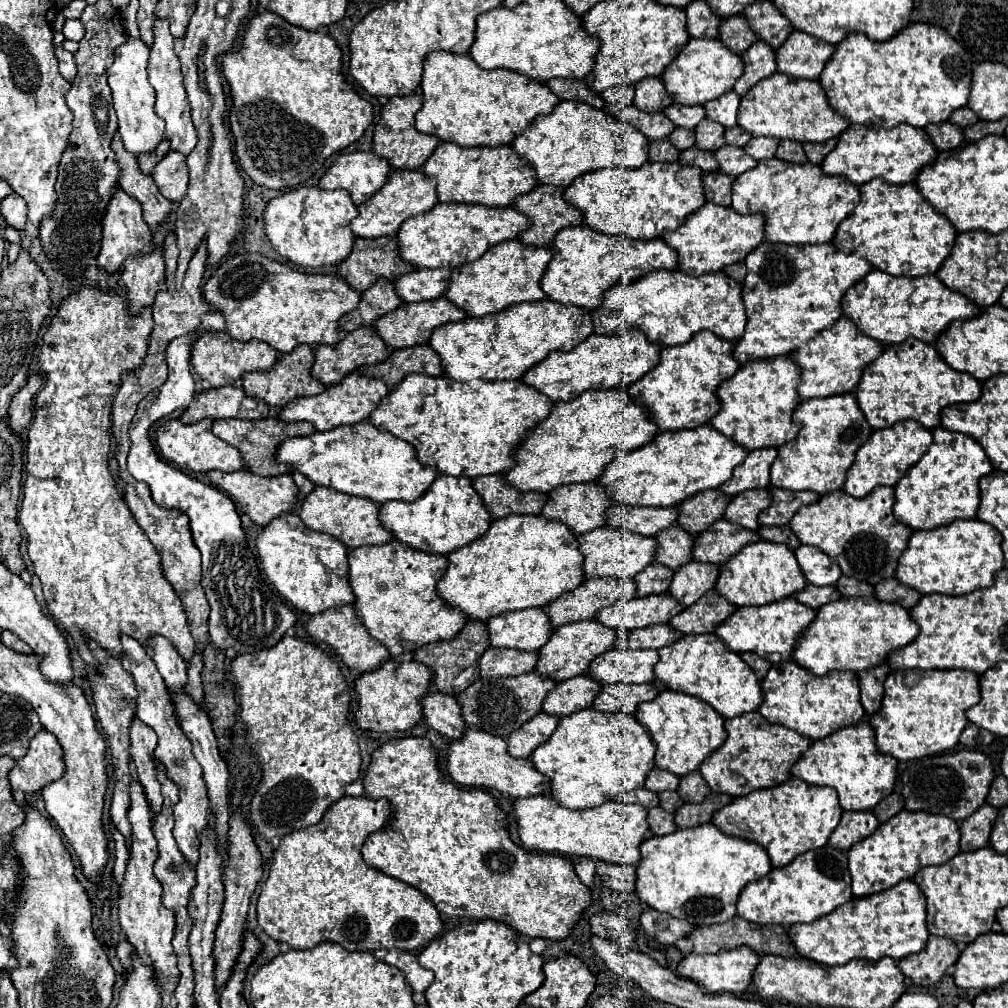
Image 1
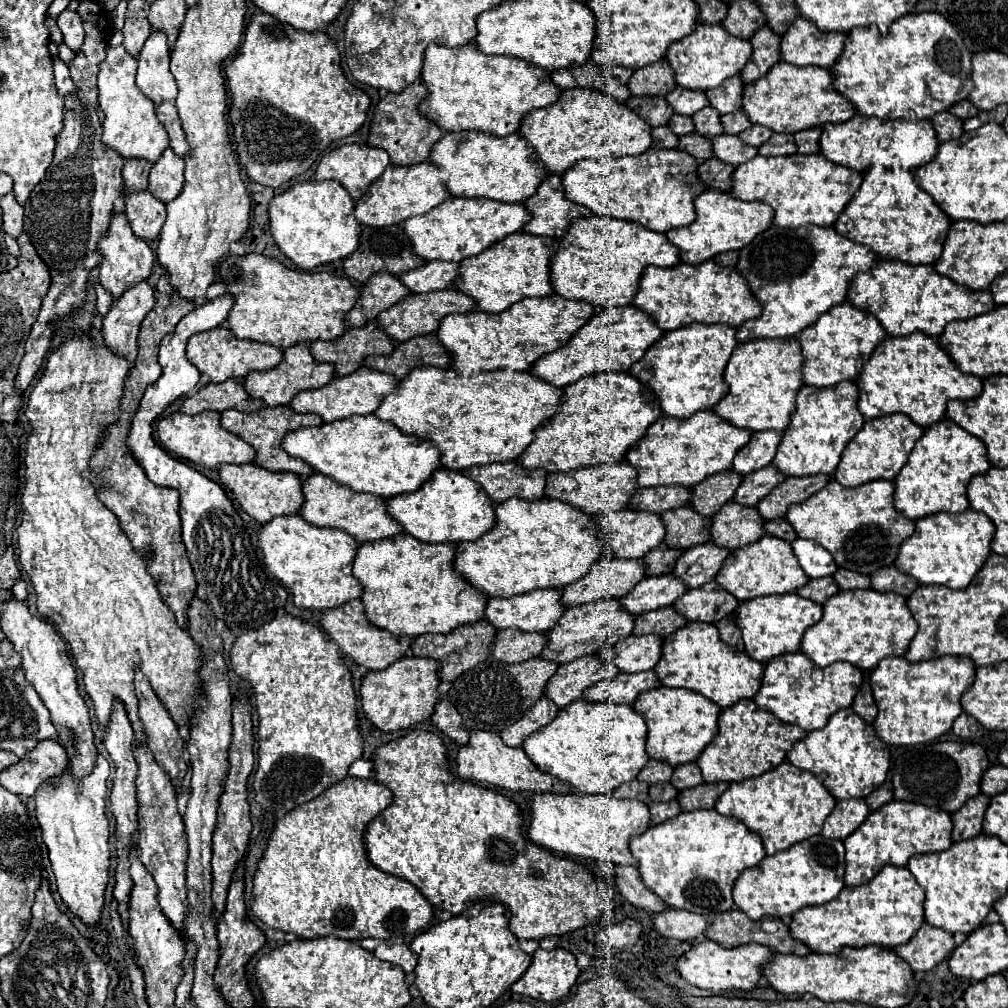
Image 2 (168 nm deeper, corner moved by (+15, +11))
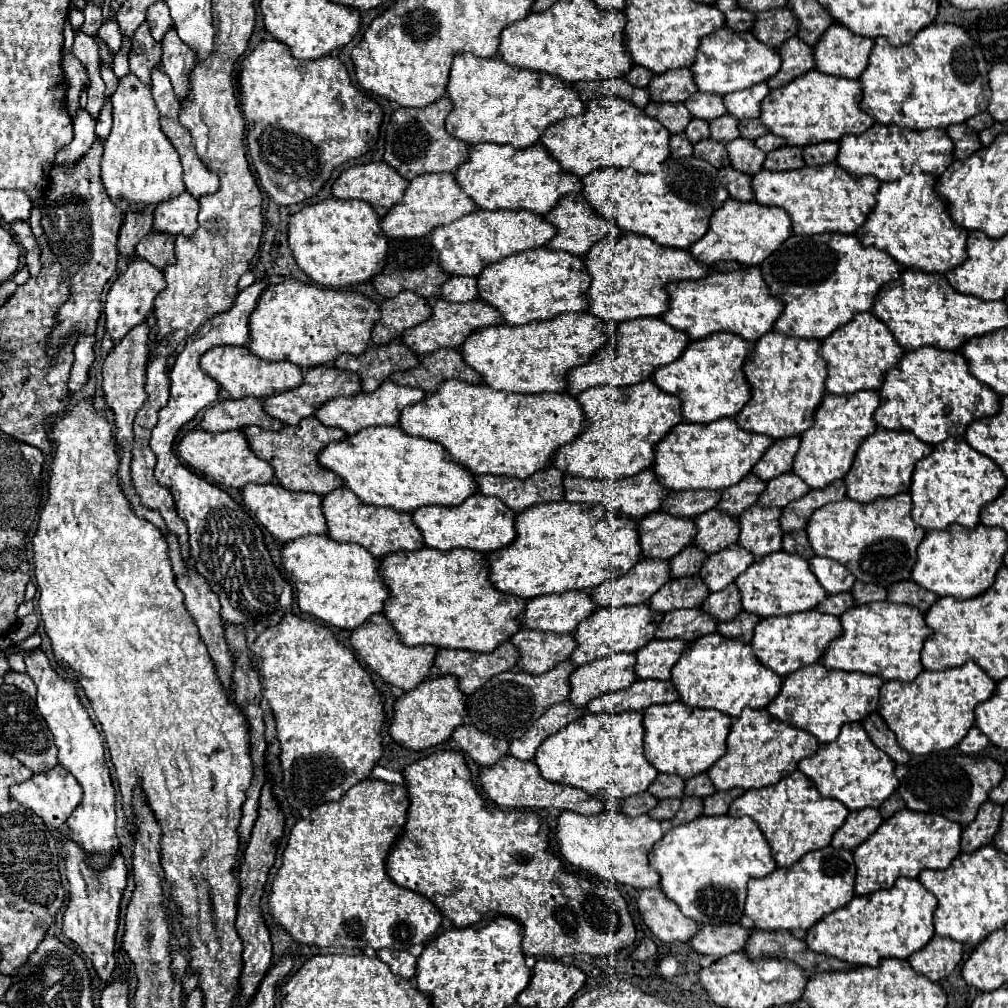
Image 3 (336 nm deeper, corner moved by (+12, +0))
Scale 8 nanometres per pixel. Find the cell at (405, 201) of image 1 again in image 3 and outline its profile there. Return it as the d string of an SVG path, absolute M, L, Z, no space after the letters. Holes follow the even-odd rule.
M426 173L410 181L410 187L404 193L404 199L382 217L382 231L396 237L424 237L440 225L448 225L468 213L478 211L478 205L466 195L466 191L456 183L454 173Z

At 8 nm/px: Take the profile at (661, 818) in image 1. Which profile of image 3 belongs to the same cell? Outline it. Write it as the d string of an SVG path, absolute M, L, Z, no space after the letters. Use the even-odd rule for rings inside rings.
M682 797L682 807L680 811L676 813L674 819L668 821L670 827L676 827L676 825L684 825L688 821L694 821L696 817L702 815L702 799L696 799L696 797Z

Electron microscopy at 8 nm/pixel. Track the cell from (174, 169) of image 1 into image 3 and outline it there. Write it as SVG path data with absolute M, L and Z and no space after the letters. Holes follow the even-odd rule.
M186 191L176 199L164 201L154 209L154 229L172 237L192 237L198 221L198 201Z

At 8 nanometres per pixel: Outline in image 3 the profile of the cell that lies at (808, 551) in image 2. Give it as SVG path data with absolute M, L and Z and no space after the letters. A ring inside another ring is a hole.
M816 555L810 559L810 565L812 565L812 571L818 577L820 585L832 595L836 595L840 591L850 591L856 581L856 577L850 571L846 571L844 565L836 563L834 559Z

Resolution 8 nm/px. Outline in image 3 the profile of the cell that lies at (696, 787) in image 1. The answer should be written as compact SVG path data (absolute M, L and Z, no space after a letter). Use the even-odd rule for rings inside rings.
M700 773L692 779L686 781L686 791L684 795L694 795L694 797L708 797L712 795L716 789L714 789L714 783L710 781L710 777L706 773Z

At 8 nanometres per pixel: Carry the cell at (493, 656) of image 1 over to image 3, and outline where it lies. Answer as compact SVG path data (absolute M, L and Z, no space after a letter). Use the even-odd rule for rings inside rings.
M520 629L512 637L512 643L520 651L518 667L526 673L546 673L562 661L568 661L576 649L576 639L572 635L544 633L532 629Z

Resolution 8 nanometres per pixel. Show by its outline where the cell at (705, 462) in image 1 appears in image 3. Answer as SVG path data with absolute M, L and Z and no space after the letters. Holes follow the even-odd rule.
M722 417L708 425L680 423L656 447L656 461L652 465L658 481L670 491L684 489L728 489L742 481L760 461L774 439L758 433L748 433L738 427L736 419Z

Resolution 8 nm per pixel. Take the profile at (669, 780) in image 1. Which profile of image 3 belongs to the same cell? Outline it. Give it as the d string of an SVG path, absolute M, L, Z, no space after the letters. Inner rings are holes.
M658 773L656 781L648 787L648 791L656 799L668 799L668 797L684 797L684 779L676 775L666 775Z

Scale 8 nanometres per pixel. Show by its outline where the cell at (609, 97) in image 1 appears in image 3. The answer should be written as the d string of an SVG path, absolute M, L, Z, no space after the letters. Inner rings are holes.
M634 65L634 67L632 67L632 71L626 75L626 81L628 81L628 83L632 83L634 87L646 87L646 85L650 83L652 75L654 75L652 71L646 71L644 67Z

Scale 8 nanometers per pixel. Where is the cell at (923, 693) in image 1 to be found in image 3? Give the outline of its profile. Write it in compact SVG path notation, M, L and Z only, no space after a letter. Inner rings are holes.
M968 661L962 667L952 667L940 673L922 671L910 683L886 681L880 691L878 715L892 729L902 749L912 755L928 755L958 745L966 731L974 725L974 707L990 699L994 691L996 681L976 663Z

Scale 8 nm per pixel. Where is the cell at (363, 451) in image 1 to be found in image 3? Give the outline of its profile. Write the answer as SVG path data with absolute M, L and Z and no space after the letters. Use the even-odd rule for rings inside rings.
M368 427L346 441L330 443L320 453L320 463L346 481L364 503L396 511L416 511L426 505L454 507L478 491L474 475L454 463L450 453L428 439L406 435L400 427Z

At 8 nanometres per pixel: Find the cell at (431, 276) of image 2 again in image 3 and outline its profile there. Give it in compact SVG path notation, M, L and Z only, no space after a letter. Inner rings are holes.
M452 277L444 283L440 299L472 301L478 299L478 277Z

